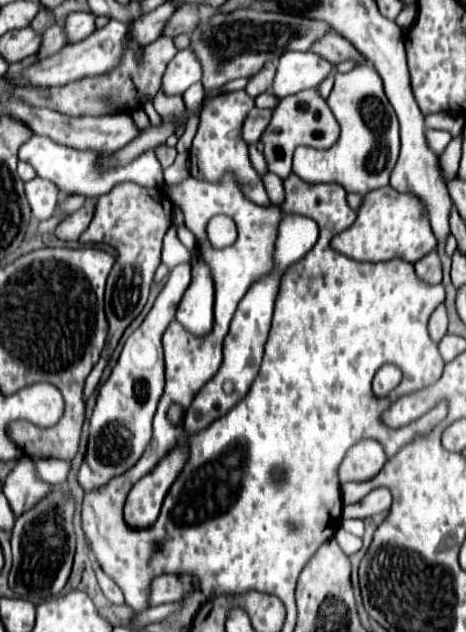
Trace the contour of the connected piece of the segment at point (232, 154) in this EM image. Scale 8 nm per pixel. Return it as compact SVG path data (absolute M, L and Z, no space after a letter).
M234 91L234 93L224 93L224 95L214 95L208 97L200 115L200 127L198 133L192 141L189 150L190 175L195 175L205 181L216 182L222 177L224 171L234 171L236 177L242 183L244 193L248 195L250 201L262 207L270 207L270 199L266 195L266 187L262 183L262 177L256 173L256 169L250 163L248 155L248 145L242 139L242 123L246 121L246 115L254 107L254 97L246 95L246 91Z

